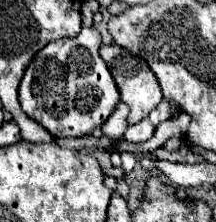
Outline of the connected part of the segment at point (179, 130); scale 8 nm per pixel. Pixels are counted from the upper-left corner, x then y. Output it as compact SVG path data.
M186 113L171 117L160 123L151 139L141 144L130 143L126 140L117 140L112 143L112 148L119 153L129 152L132 154L141 153L149 155L153 150L161 147L174 136L184 136L190 124L190 116Z

